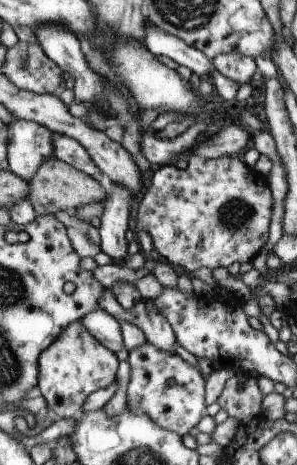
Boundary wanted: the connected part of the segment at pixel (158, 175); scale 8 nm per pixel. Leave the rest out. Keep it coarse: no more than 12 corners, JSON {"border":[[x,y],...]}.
{"border":[[241,156],[153,169],[137,231],[190,276],[252,261],[269,184]]}

